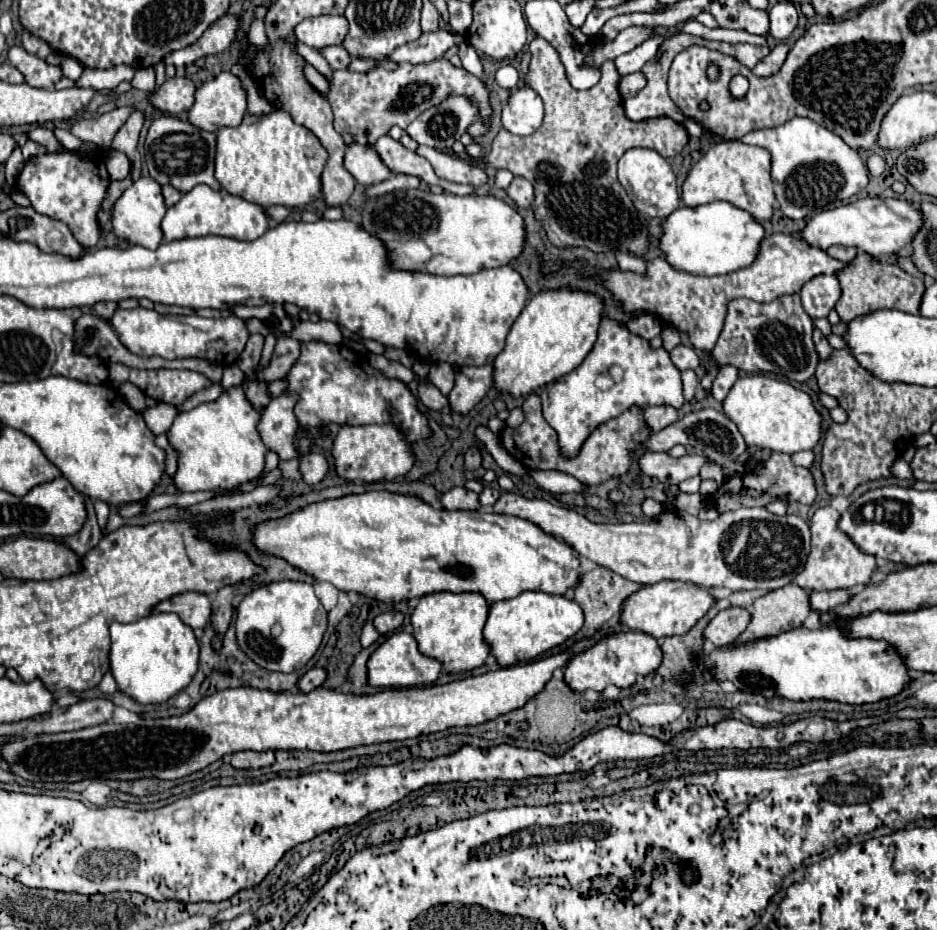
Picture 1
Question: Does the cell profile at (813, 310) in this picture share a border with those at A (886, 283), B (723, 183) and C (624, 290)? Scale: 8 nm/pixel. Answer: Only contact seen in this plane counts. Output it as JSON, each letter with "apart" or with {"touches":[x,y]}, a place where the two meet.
{"A":{"touches":[840,291]},"B":"apart","C":{"touches":[813,278]}}

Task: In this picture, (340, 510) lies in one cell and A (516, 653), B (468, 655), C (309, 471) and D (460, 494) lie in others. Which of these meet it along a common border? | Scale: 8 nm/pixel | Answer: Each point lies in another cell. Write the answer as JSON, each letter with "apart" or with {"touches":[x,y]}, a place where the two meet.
{"A":{"touches":[528,590]},"B":{"touches":[459,592]},"C":"apart","D":{"touches":[461,509]}}

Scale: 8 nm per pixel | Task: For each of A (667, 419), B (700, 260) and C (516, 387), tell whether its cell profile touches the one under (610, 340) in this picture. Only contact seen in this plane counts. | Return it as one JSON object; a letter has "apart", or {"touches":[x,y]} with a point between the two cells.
{"A":{"touches":[662,404]},"B":"apart","C":{"touches":[581,363]}}

